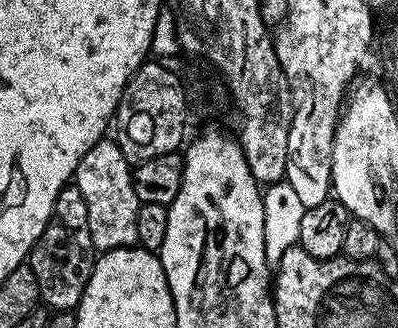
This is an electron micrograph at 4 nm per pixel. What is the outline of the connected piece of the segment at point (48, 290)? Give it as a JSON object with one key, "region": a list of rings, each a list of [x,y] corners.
{"region":[[[67,185],[59,197],[55,197],[51,217],[29,251],[27,260],[31,273],[35,273],[35,281],[39,281],[41,303],[54,312],[77,308],[93,272],[94,258],[91,225],[87,221],[87,201],[76,185]]]}

